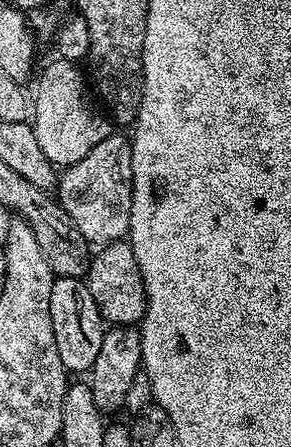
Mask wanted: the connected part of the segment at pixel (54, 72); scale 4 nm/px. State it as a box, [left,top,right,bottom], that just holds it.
[30,59,114,167]

